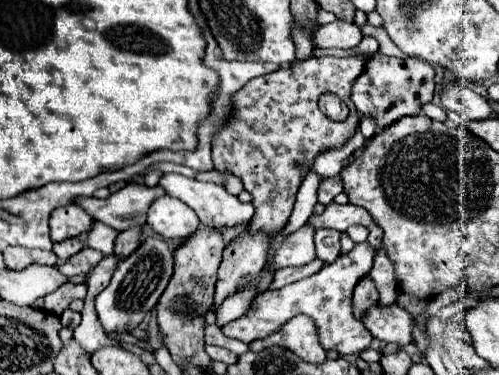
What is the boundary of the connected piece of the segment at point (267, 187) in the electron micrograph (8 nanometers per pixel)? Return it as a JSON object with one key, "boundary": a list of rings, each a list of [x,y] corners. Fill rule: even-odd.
{"boundary":[[[310,58],[296,62],[288,68],[280,68],[272,74],[252,78],[236,96],[232,96],[232,112],[226,118],[226,122],[218,128],[218,132],[212,136],[212,162],[214,168],[220,172],[232,172],[240,176],[244,188],[254,196],[256,212],[248,224],[248,232],[268,232],[268,236],[274,236],[282,226],[288,222],[298,186],[304,178],[304,174],[310,170],[312,158],[332,146],[340,146],[348,136],[354,134],[354,128],[360,122],[360,116],[356,112],[356,106],[350,100],[350,88],[354,80],[360,76],[364,68],[364,58]],[[324,92],[338,94],[350,108],[350,114],[344,122],[328,120],[318,108],[318,98]]]}

